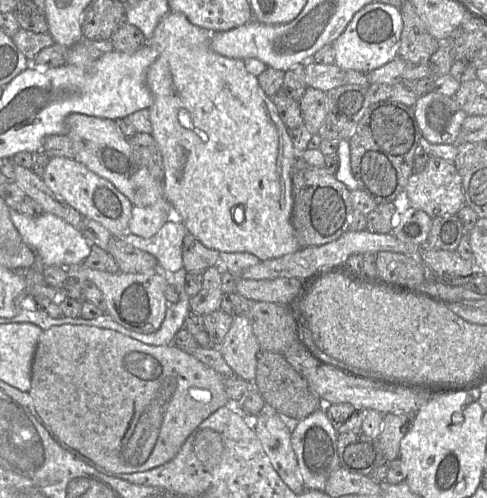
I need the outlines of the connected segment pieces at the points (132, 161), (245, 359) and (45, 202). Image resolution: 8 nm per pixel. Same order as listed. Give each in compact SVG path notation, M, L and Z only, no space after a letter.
M72 113L67 116L65 123L65 134L73 144L76 161L111 182L130 200L133 206L154 206L172 212L171 205L164 196L164 180L162 183L151 176L116 121Z
M240 314L233 318L232 325L218 348L236 376L254 382L261 348L246 315Z
M18 164L14 167L14 181L27 196L41 205L44 212L54 214L81 231L83 216L64 199L58 197L31 169Z

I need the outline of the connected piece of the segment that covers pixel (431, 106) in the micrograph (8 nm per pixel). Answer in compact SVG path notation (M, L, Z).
M431 91L419 96L413 109L421 134L429 143L454 145L458 143L463 121L468 115L458 106L454 97Z

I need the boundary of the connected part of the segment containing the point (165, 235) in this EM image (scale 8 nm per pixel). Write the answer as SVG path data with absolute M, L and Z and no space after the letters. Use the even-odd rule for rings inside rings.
M171 216L150 238L142 238L130 232L123 238L133 247L153 255L159 271L171 275L183 268L182 245L187 233L184 224L177 217Z

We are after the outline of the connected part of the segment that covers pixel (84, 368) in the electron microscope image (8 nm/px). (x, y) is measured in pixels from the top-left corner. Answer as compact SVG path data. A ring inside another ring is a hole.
M64 324L43 330L39 336L31 367L29 394L35 410L48 431L62 444L74 450L82 459L107 474L147 471L172 460L187 438L212 413L230 403L221 374L206 366L192 354L174 345L154 346L142 343L117 331L96 326Z

